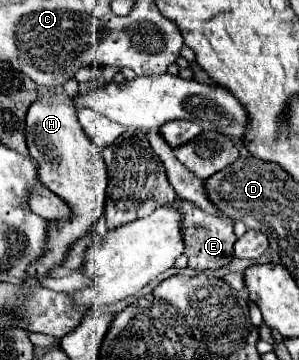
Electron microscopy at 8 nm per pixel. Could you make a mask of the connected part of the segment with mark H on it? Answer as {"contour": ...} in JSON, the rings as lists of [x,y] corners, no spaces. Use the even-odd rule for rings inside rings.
{"contour":[[[46,91],[40,93],[30,105],[26,115],[26,145],[40,167],[40,183],[52,193],[64,197],[68,205],[76,209],[76,217],[72,217],[72,221],[52,223],[52,249],[48,249],[48,257],[44,257],[36,269],[30,269],[30,277],[40,277],[58,265],[64,259],[68,247],[76,239],[84,237],[92,229],[94,221],[104,213],[108,179],[104,159],[96,145],[84,137],[84,129],[80,129],[76,119],[76,107],[66,93]]]}

